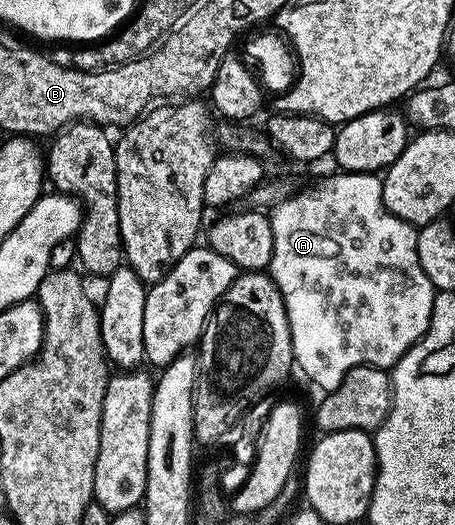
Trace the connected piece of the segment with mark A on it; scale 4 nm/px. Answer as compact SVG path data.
M335 171L332 177L316 183L304 193L292 192L291 196L279 202L270 210L271 230L273 231L273 255L269 266L269 276L277 283L283 296L283 306L287 312L287 322L291 328L291 356L297 369L300 369L317 388L330 391L341 387L341 379L353 367L372 365L378 369L390 370L425 335L431 322L431 312L435 302L436 287L425 275L417 255L419 235L416 226L401 220L385 207L383 183L374 173L348 173Z

